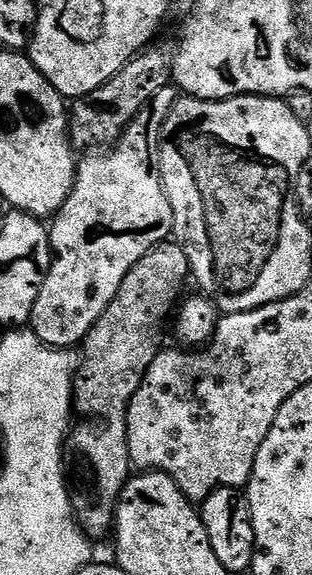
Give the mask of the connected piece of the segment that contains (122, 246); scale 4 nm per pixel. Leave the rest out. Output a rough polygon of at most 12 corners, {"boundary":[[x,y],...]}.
{"boundary":[[175,88],[79,162],[30,328],[76,347],[172,237]]}

